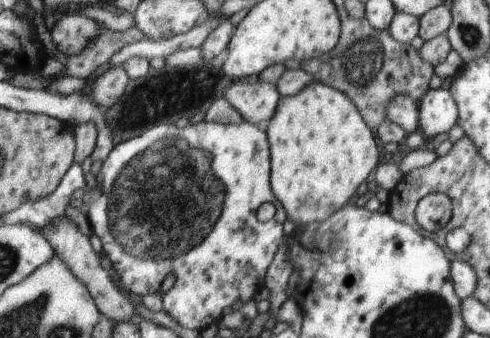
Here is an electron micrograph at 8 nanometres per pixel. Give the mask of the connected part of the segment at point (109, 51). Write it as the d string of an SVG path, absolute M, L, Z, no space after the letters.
M136 26L123 33L107 31L102 27L101 35L99 39L95 39L94 45L85 49L83 53L67 57L66 70L56 75L82 79L97 76L97 69L105 71L109 59L123 47L145 39L145 33Z

